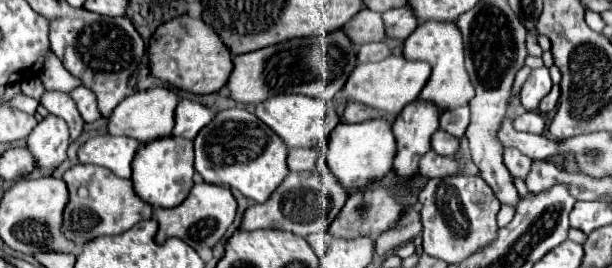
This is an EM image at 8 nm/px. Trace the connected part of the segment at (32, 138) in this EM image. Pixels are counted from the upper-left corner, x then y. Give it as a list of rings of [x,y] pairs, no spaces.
[[[48,114],[26,138],[26,148],[36,160],[36,168],[54,172],[64,160],[66,150],[70,144],[70,136],[66,130],[66,124],[60,122],[60,118],[54,118]]]

